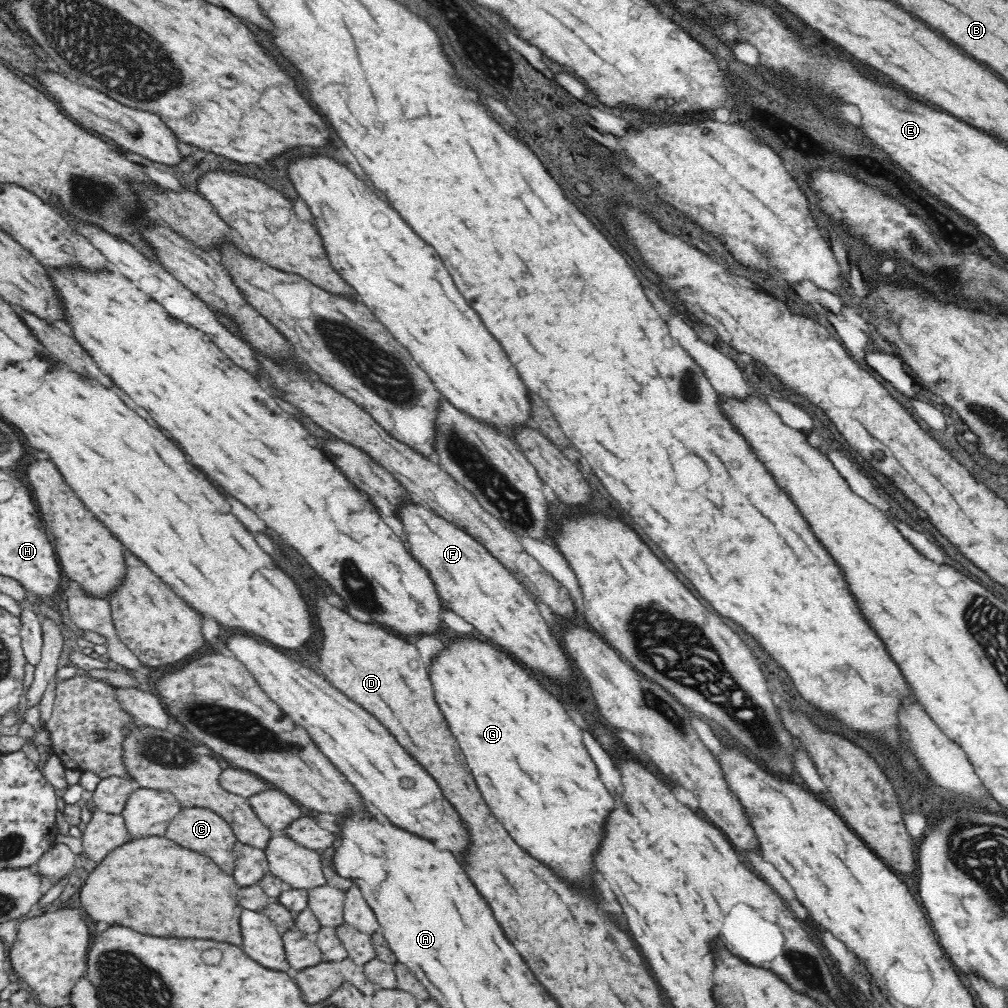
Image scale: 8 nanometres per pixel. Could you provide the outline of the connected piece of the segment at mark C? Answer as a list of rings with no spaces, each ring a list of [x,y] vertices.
[[[196,807],[182,808],[181,810],[182,812],[171,820],[170,826],[168,826],[168,832],[166,832],[166,838],[174,840],[176,844],[180,844],[184,848],[190,848],[190,850],[196,850],[196,852],[206,854],[208,858],[212,858],[214,862],[218,862],[218,866],[224,872],[232,874],[236,860],[233,848],[238,841],[232,827],[222,816],[210,808]]]

